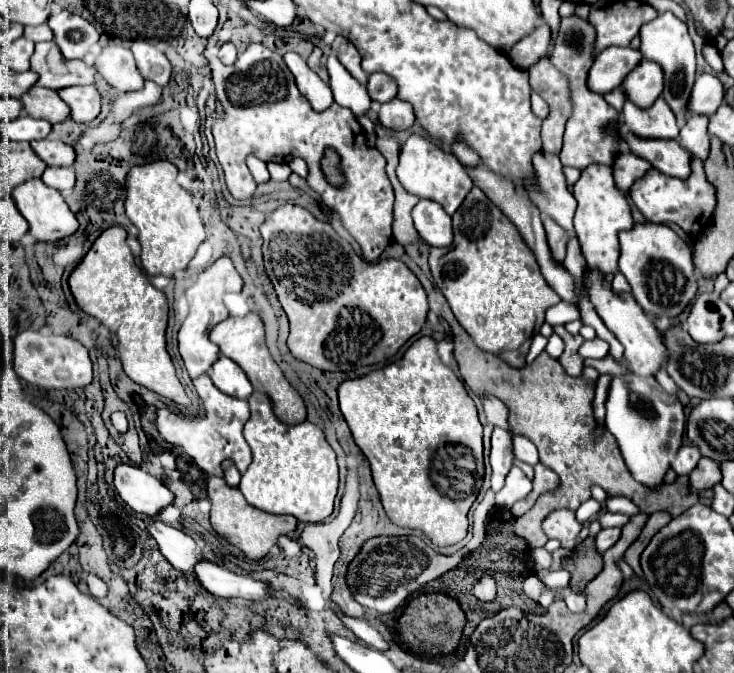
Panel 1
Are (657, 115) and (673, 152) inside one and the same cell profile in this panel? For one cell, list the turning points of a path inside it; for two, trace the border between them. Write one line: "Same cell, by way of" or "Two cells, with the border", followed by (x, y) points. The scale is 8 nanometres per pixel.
Two cells, with the border (622, 130), (631, 132), (631, 135), (637, 136), (641, 139), (677, 139)

